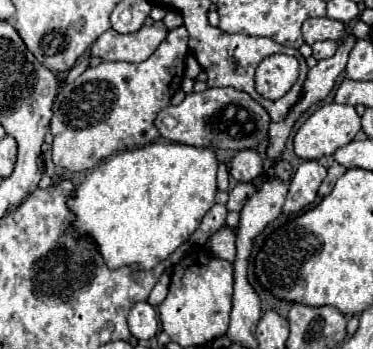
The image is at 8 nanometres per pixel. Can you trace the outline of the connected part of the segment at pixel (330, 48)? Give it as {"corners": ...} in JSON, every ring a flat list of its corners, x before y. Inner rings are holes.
{"corners":[[325,40,325,42,315,42,313,46,313,58,315,60,323,60,323,58,331,58,337,50,337,42,333,40]]}

